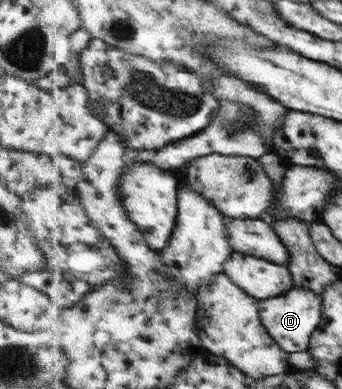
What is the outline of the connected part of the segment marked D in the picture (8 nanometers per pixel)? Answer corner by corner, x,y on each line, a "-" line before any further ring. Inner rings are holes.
295,287
284,296
260,300
259,311
265,329
279,342
279,347
285,352
305,352
323,323
323,304
323,296
308,288

